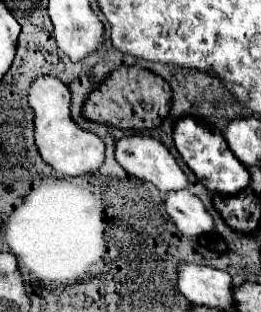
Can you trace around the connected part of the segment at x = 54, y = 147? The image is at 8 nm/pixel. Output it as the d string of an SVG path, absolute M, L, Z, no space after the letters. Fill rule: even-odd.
M40 76L34 80L28 90L28 102L34 108L34 134L40 156L60 174L64 176L80 176L80 174L96 174L104 166L106 144L90 130L80 128L72 114L72 94L66 84L62 84L54 76Z

